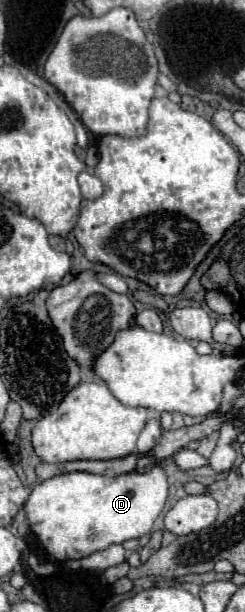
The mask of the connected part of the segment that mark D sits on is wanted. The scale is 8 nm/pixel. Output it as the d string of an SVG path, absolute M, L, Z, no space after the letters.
M152 466L144 472L130 472L120 476L100 476L90 472L68 472L58 474L42 484L34 486L26 500L26 516L32 532L36 534L42 548L56 560L82 560L94 552L106 550L110 544L122 544L124 540L140 538L152 530L152 524L164 510L168 498L168 474L162 466Z

